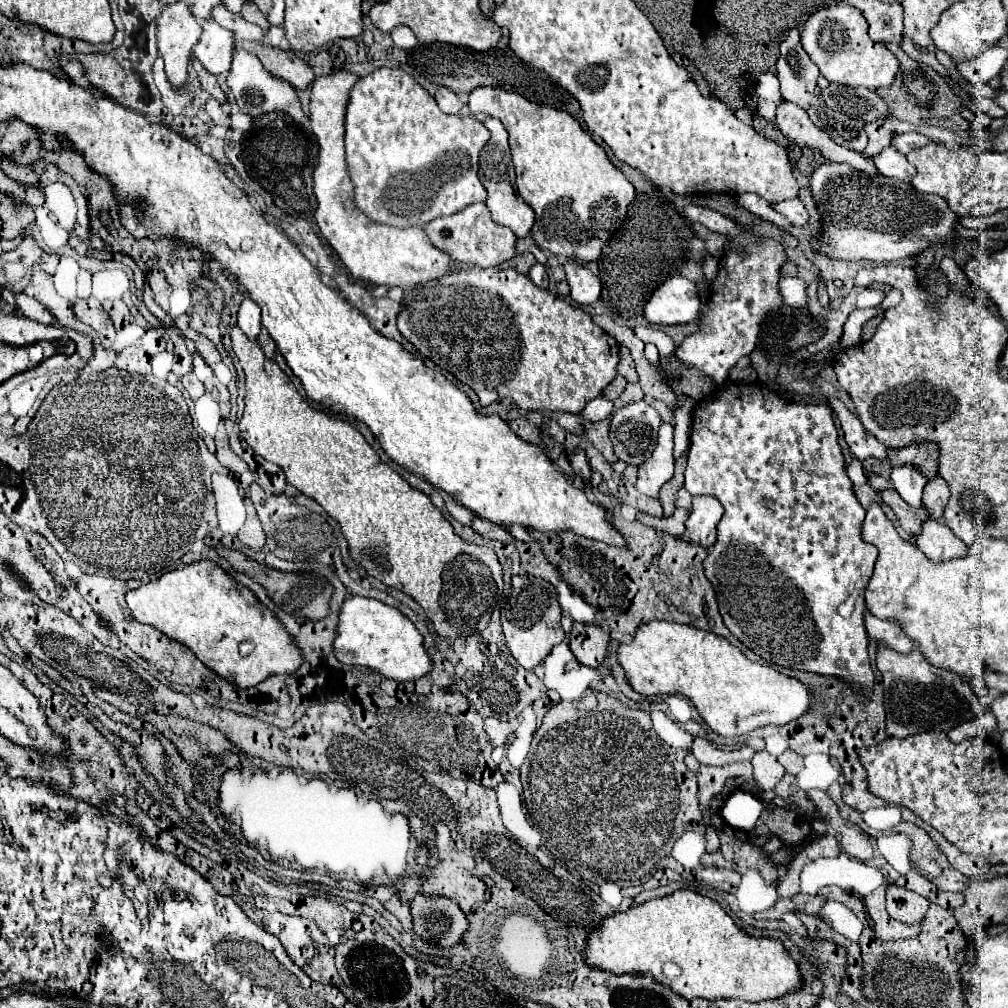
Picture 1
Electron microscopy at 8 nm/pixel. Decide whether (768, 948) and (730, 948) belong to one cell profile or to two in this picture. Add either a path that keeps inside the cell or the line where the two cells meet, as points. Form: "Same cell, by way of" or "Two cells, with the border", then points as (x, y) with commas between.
Same cell, by way of (768, 949)

